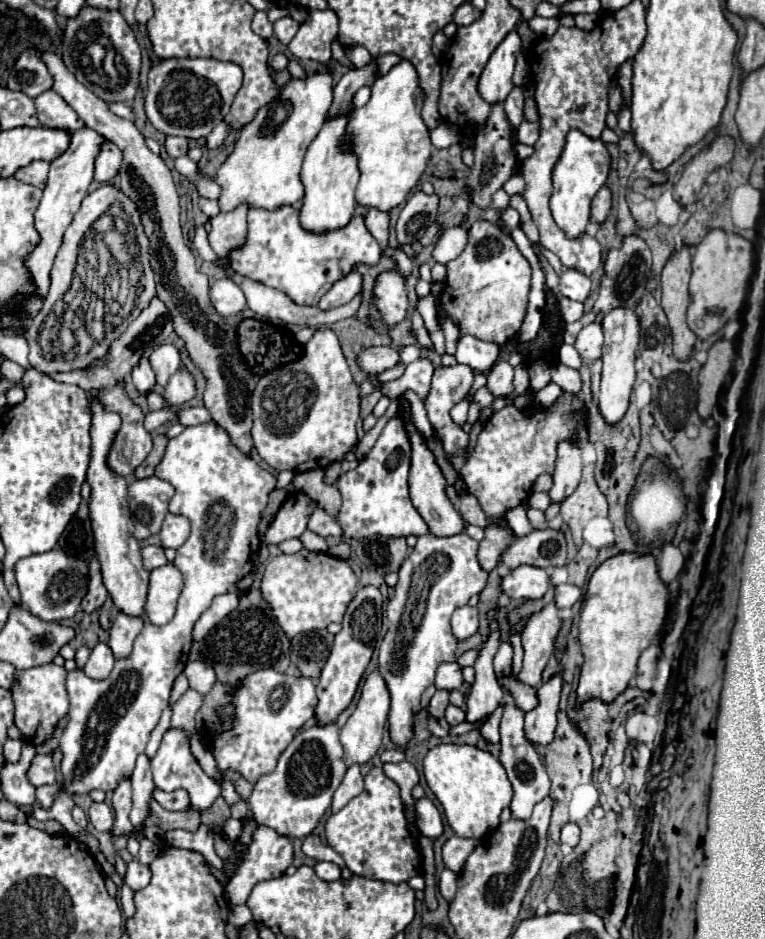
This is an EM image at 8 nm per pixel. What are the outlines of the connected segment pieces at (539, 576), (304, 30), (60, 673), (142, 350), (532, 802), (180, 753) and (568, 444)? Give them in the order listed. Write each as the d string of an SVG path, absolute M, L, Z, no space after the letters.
M518 566L502 578L502 592L512 600L538 600L550 588L550 578L542 568Z
M312 10L310 20L300 26L296 36L288 42L288 50L300 60L316 60L328 68L332 58L330 46L338 34L338 16L330 10Z
M46 664L42 668L16 670L10 692L14 700L14 724L24 734L24 740L34 746L50 740L58 722L70 712L70 700L66 692L66 670L62 666Z
M154 298L152 302L150 302L150 306L148 308L144 308L142 312L140 312L140 316L122 332L122 336L120 338L116 338L112 344L110 344L110 348L108 348L108 352L106 352L106 356L104 358L100 358L100 360L94 360L88 368L84 368L84 370L72 370L72 372L64 372L64 374L52 374L50 378L54 378L56 382L66 382L66 384L74 384L74 386L78 386L78 388L82 388L82 390L86 390L86 392L90 392L90 390L94 390L94 388L108 388L110 384L114 384L116 380L122 380L132 368L134 368L134 364L138 364L138 360L142 358L142 356L148 356L156 346L160 346L160 344L164 344L164 340L170 336L174 332L174 326L170 324L170 316L166 316L166 308L162 308L162 302L158 300L158 298Z
M504 690L504 696L502 696L502 722L500 722L500 744L502 744L502 750L500 750L500 762L502 766L506 768L506 774L508 774L508 780L512 782L512 788L514 788L514 798L512 798L512 804L510 804L510 812L512 812L512 818L514 820L528 820L530 814L532 814L532 808L544 800L548 796L548 790L550 790L550 778L534 750L534 746L528 742L528 738L524 736L524 712L514 704L514 696L506 690Z
M168 730L164 734L162 744L160 744L160 748L158 748L158 752L156 752L154 760L152 760L150 770L152 770L152 778L154 778L156 788L160 788L164 792L184 788L190 794L192 808L198 810L198 812L208 810L214 804L214 800L220 796L220 786L202 772L200 764L196 762L196 758L190 752L190 740L182 730Z
M584 438L576 440L562 440L556 446L558 458L556 458L556 470L554 470L554 486L548 492L552 502L562 502L574 488L578 486L578 480L582 476L582 448L586 446Z

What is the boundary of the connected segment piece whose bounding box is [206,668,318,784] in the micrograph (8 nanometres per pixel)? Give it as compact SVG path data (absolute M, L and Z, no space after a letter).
M272 668L258 670L248 674L232 696L234 714L230 716L230 728L218 732L210 732L206 736L206 744L216 758L216 766L220 772L234 770L250 784L264 774L274 772L276 762L284 748L292 742L296 732L312 718L314 708L318 704L316 686L310 678L280 674Z

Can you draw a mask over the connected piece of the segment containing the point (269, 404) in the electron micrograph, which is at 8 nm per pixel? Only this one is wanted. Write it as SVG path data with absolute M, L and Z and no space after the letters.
M318 328L318 330L314 332L314 336L308 340L308 344L306 344L306 354L304 354L300 360L296 360L296 362L292 362L292 364L286 364L286 366L280 366L280 368L264 374L264 376L258 380L258 386L256 386L256 390L254 390L254 394L252 394L252 410L254 410L254 428L252 428L254 446L256 446L258 454L260 454L260 458L262 458L270 468L274 468L274 470L278 470L278 472L280 472L280 470L306 472L306 470L326 468L326 466L330 466L332 462L342 462L344 456L346 456L348 452L352 452L352 450L356 448L356 444L358 444L358 436L356 436L354 424L356 424L356 420L358 420L358 416L360 416L360 388L358 388L358 384L356 384L354 378L352 378L352 372L350 372L350 368L348 368L348 364L346 364L346 358L344 358L336 334L334 334L330 328Z

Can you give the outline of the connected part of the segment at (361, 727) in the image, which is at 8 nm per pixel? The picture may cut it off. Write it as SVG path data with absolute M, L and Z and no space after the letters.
M374 670L362 686L360 702L358 702L354 714L348 718L348 722L340 730L340 742L344 746L344 764L346 766L354 766L354 764L362 766L378 752L378 748L382 744L382 736L384 736L384 724L388 718L388 710L390 710L390 694L386 692L386 684L384 684L380 672Z

